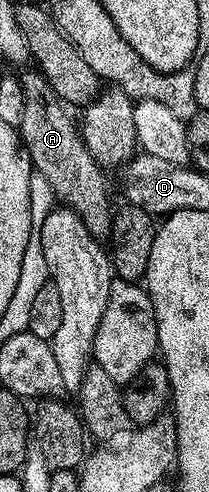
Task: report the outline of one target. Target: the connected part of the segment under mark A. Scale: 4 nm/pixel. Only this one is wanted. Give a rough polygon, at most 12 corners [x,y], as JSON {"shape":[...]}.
{"shape":[[40,71],[17,127],[36,173],[103,238],[104,169]]}

